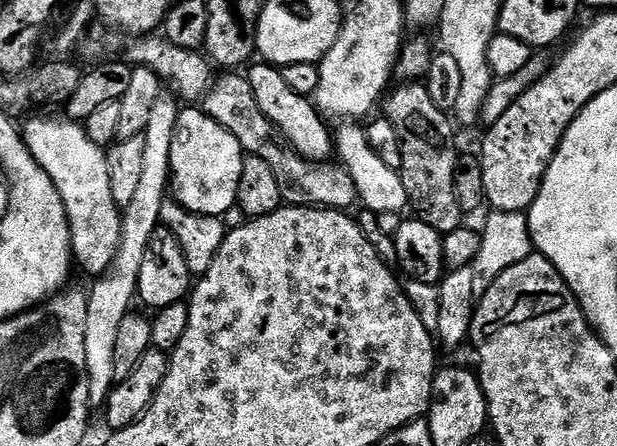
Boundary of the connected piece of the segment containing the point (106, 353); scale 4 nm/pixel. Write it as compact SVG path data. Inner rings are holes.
M168 92L158 96L156 102L146 115L144 161L138 189L132 202L123 211L121 224L121 242L118 244L115 261L109 276L99 277L89 289L86 309L88 321L85 323L85 366L89 378L89 400L91 407L100 408L114 387L115 348L117 331L123 318L131 311L130 304L137 295L141 263L147 250L151 235L161 223L163 202L169 183L171 142L174 137L175 124L180 111L177 99Z

